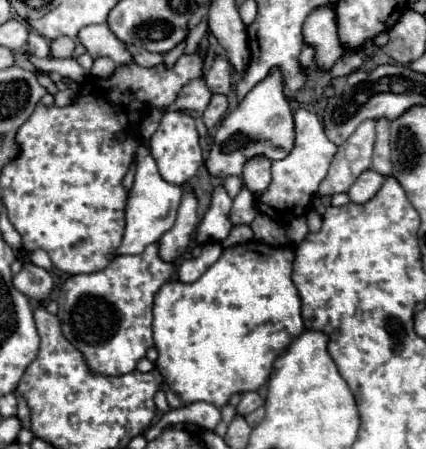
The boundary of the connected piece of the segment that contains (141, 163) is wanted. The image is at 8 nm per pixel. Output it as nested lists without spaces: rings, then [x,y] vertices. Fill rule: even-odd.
[[[143,145],[137,151],[137,159],[135,159],[135,181],[133,187],[129,191],[127,197],[127,207],[125,207],[125,217],[127,217],[127,227],[125,227],[125,235],[123,241],[117,249],[119,255],[135,255],[141,253],[147,245],[159,241],[159,237],[169,231],[175,223],[175,215],[177,215],[177,207],[181,203],[183,197],[183,189],[179,185],[167,183],[161,179],[157,165],[153,161],[153,157],[149,155],[149,149]]]

